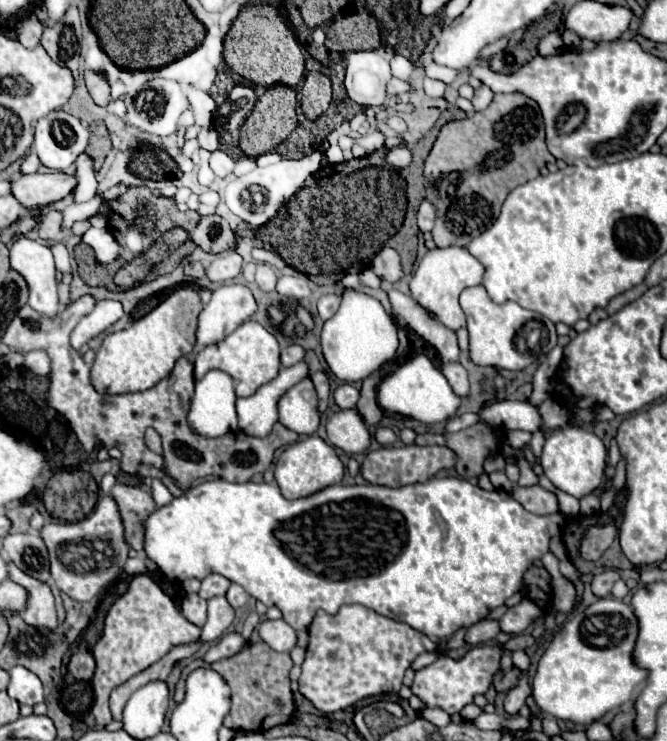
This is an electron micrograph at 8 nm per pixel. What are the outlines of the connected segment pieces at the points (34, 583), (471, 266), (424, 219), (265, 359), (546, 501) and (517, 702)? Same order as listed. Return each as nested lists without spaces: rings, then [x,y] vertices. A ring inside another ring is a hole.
[[[8,562],[8,576],[12,582],[28,590],[28,606],[24,606],[24,612],[22,612],[24,622],[30,626],[44,626],[44,628],[54,630],[58,626],[58,620],[56,620],[54,598],[48,584],[24,574],[12,562]]]
[[[458,246],[434,248],[428,250],[426,256],[420,260],[410,282],[410,290],[420,306],[434,312],[444,326],[458,330],[466,326],[466,314],[460,308],[458,296],[464,288],[482,284],[482,280],[484,280],[484,266],[480,266],[480,262],[476,262],[476,258],[472,258],[472,254],[468,254],[466,248],[458,248]]]
[[[424,200],[418,208],[418,226],[422,232],[430,232],[434,228],[434,220],[436,220],[436,208]]]
[[[248,320],[240,324],[232,334],[228,334],[228,338],[198,352],[194,360],[194,378],[202,378],[212,368],[224,370],[232,378],[236,378],[238,396],[254,394],[260,386],[264,386],[264,382],[270,382],[280,372],[280,344],[262,324]]]
[[[538,484],[530,486],[530,488],[514,486],[510,490],[510,496],[514,500],[518,500],[532,514],[556,514],[556,512],[560,512],[560,504],[558,504],[556,494],[544,490]]]
[[[522,672],[522,678],[518,682],[516,688],[512,688],[504,700],[504,710],[506,714],[518,714],[518,710],[524,706],[526,698],[530,694],[530,686],[528,686],[528,678],[526,678],[526,672]]]

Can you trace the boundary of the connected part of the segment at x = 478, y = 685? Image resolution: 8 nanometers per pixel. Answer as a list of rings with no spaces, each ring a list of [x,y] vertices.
[[[502,644],[474,646],[460,660],[440,656],[434,664],[416,672],[412,694],[416,694],[426,704],[426,708],[440,708],[448,714],[460,712],[464,706],[474,702],[474,696],[486,694],[486,690],[492,686],[492,678],[500,670],[500,656],[502,656]]]

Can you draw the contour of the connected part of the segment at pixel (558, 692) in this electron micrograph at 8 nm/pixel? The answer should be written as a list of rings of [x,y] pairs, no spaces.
[[[612,596],[598,598],[584,612],[574,614],[564,624],[564,628],[554,634],[552,642],[548,644],[546,652],[538,662],[538,670],[532,682],[532,696],[538,708],[558,720],[572,720],[574,724],[592,724],[594,720],[600,720],[606,712],[632,702],[644,688],[642,684],[648,678],[648,672],[640,670],[640,666],[636,666],[636,660],[632,658],[638,632],[640,624],[636,622],[632,606]]]

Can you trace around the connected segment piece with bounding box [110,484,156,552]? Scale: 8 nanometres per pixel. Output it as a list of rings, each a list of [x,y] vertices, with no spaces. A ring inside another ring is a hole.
[[[116,484],[110,494],[118,504],[118,510],[124,522],[124,534],[128,538],[130,548],[140,552],[142,550],[142,522],[156,508],[152,496],[142,492],[140,488],[126,486],[126,484]]]

